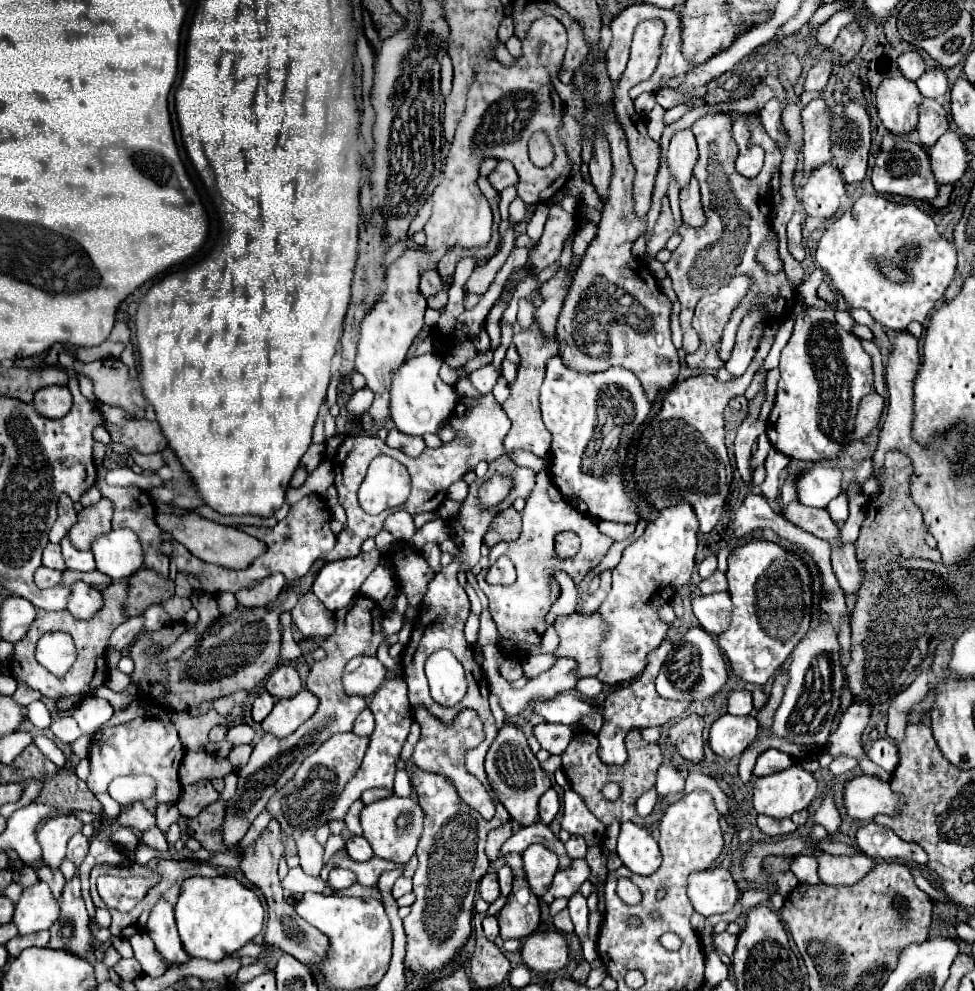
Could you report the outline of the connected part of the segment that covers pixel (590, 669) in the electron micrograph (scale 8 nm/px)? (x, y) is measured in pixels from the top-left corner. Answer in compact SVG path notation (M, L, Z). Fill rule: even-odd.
M578 612L568 616L558 616L554 628L560 636L558 648L552 652L554 656L566 656L576 660L576 676L596 676L598 666L598 642L604 634L604 622L598 614L586 618Z

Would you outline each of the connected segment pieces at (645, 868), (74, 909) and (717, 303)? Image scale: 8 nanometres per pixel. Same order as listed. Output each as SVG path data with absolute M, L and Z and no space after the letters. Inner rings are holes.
M634 822L622 824L616 852L626 868L642 876L652 874L656 868L660 868L662 862L658 842L644 826L638 826Z
M74 876L72 882L66 882L64 892L60 896L60 918L50 928L50 948L68 950L92 966L98 964L92 954L96 948L92 946L92 932L90 932L90 916L86 912L84 900L80 896L80 880Z
M736 276L736 278L730 280L730 284L722 286L718 292L700 298L700 302L698 302L698 306L696 306L696 314L694 314L692 326L694 326L694 330L700 334L702 348L700 348L698 352L686 356L686 364L688 364L688 366L692 366L692 368L712 368L712 370L724 368L725 362L719 358L717 353L720 338L722 338L724 326L728 324L728 320L730 320L734 308L740 304L740 300L746 296L746 292L748 292L750 288L752 288L752 278L748 278L748 276Z

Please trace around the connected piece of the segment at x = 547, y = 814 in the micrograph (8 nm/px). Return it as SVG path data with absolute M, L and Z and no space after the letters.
M550 788L550 790L540 798L540 802L538 802L540 820L542 820L544 824L550 824L550 822L554 820L554 816L558 814L558 810L560 810L558 794L556 794L556 790L552 790L552 788Z

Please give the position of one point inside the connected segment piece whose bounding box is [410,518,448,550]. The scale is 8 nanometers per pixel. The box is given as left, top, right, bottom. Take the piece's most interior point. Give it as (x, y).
(437, 530)

